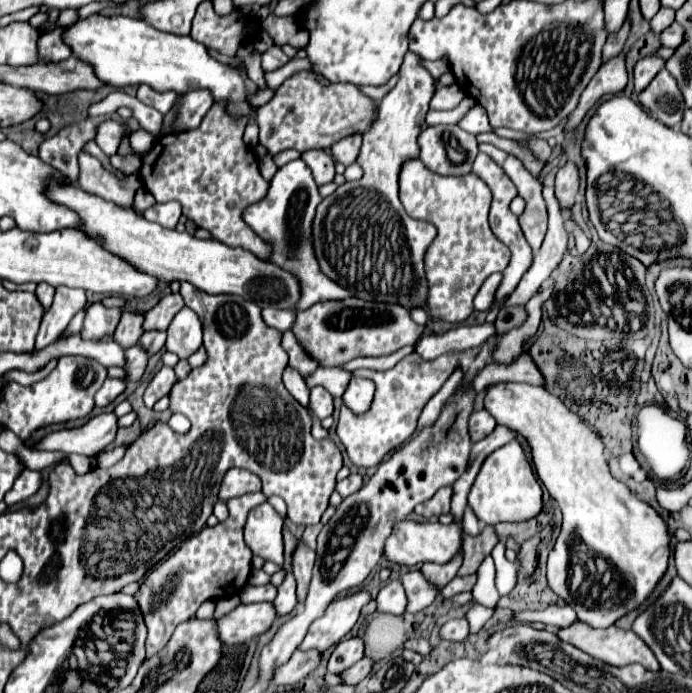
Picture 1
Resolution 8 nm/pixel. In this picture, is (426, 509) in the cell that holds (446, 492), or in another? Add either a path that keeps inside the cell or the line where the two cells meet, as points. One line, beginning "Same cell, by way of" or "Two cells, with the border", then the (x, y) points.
Same cell, by way of (436, 500)

